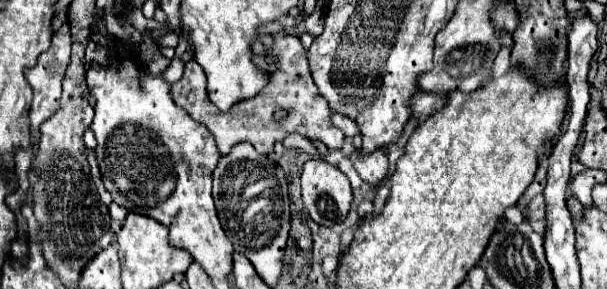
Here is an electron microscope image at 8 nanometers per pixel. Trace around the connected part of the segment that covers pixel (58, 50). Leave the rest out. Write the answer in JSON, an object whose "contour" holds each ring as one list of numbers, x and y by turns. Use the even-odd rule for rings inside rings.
{"contour":[[64,24,54,36,52,36,52,46,40,54,38,58,38,64,34,68,28,68,26,70,26,80,28,84,32,86,34,90,34,100,32,100,32,106,30,106,30,114,28,114,28,120,30,120,30,132,40,132,40,124,44,120,48,120,58,108,60,108,60,96,62,96,62,78,64,78,64,70,68,66,68,60,70,60,70,30,68,30,68,24]]}

